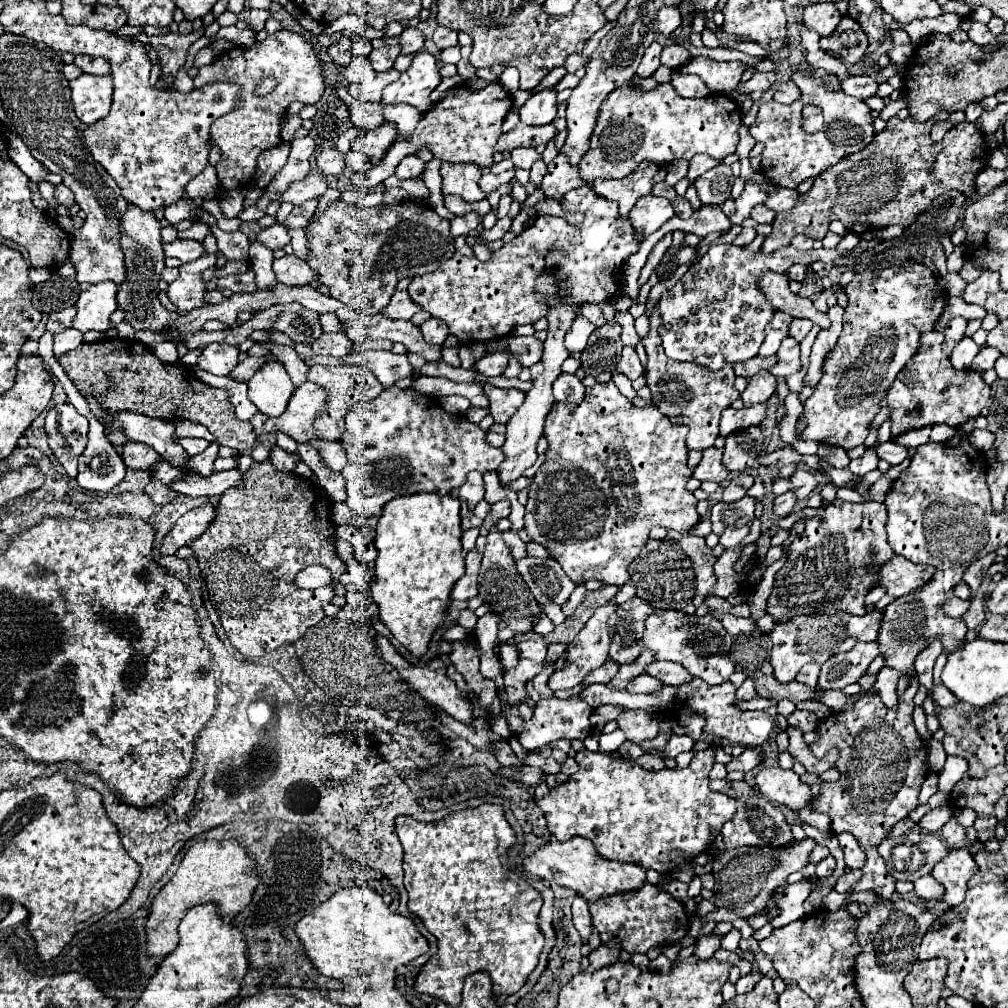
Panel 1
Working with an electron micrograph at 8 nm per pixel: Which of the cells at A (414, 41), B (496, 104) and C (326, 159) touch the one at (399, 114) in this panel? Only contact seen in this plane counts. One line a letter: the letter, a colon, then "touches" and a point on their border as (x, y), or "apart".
A: apart
B: touches (413, 131)
C: apart

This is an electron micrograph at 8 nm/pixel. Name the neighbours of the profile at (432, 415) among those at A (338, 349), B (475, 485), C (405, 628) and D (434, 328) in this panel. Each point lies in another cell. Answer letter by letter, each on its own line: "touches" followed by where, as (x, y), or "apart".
A: apart
B: touches (466, 478)
C: touches (412, 494)
D: apart

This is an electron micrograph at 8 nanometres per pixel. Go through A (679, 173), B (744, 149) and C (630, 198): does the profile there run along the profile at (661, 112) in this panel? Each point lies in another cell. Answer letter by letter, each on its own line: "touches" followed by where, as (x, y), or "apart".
A: touches (678, 159)
B: touches (738, 138)
C: touches (631, 171)

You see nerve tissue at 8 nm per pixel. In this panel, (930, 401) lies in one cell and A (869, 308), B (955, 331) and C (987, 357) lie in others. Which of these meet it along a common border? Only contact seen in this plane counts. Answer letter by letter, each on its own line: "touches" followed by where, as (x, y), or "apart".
A: touches (907, 361)
B: touches (942, 343)
C: touches (977, 371)

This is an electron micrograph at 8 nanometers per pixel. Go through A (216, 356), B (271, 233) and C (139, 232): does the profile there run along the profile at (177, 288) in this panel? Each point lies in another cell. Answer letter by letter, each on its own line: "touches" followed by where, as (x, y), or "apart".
A: apart
B: apart
C: touches (196, 308)

